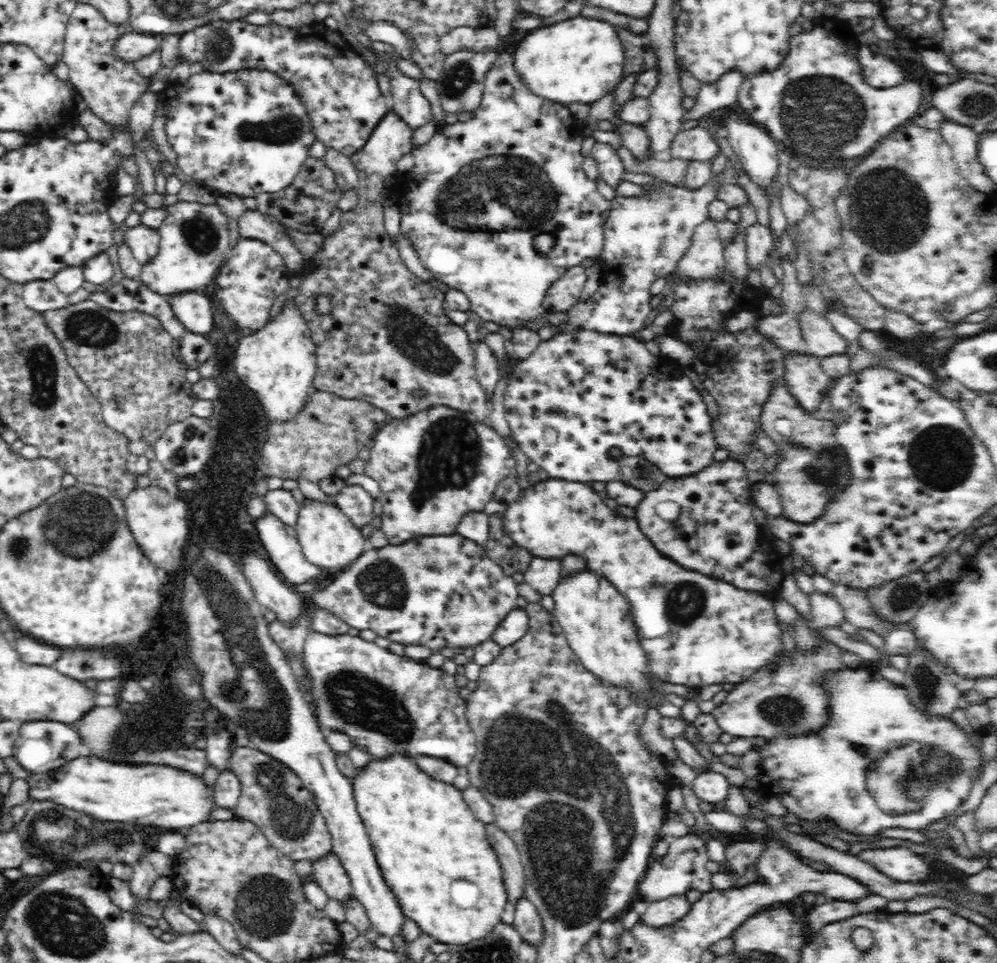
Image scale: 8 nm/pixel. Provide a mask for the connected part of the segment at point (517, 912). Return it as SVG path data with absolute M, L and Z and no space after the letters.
M524 894L518 896L518 902L514 904L514 928L525 940L538 945L542 938L542 921L533 902Z

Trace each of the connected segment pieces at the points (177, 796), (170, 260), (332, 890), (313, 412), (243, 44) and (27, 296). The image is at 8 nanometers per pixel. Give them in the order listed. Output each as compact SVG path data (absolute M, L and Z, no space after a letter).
M78 756L40 776L29 772L26 780L29 784L28 801L50 800L65 808L92 814L100 820L138 822L146 826L156 824L170 831L207 821L207 813L213 806L211 790L202 780L174 768L152 764L130 766L94 756Z
M179 200L170 206L162 205L162 209L166 215L156 230L160 254L158 254L158 258L154 258L154 262L150 262L148 266L142 268L139 280L150 291L164 296L192 290L201 292L212 282L212 278L215 278L220 266L229 254L230 216L226 212L222 212L217 203L202 204L200 202L188 202L188 200Z
M331 851L310 860L315 880L326 891L329 898L344 900L351 894L351 883L340 859Z
M313 388L307 392L303 406L294 412L290 418L272 418L266 426L266 442L262 446L260 470L264 476L279 476L281 479L305 476L308 480L318 483L323 478L334 474L337 465L346 465L358 455L358 446L365 445L371 440L388 416L383 410L359 399L346 399L330 392Z
M218 19L179 35L178 48L179 55L196 67L216 71L238 70L244 67L265 68L277 72L290 82L296 82L297 86L304 90L305 102L309 103L317 138L327 147L333 146L348 157L366 142L378 118L389 108L390 98L380 93L374 71L357 55L353 46L338 30L333 31L322 22L306 25L301 29L291 29L272 22L269 25L256 25L244 19Z
M52 279L34 280L23 285L23 300L32 310L43 313L70 305L69 294L58 289Z

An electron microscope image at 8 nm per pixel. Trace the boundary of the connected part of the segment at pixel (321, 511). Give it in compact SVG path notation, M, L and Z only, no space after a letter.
M305 496L298 503L298 516L294 520L297 540L303 550L304 556L316 566L321 566L331 577L337 571L344 570L352 560L362 554L368 543L362 536L360 529L354 527L350 517L331 500L318 500Z

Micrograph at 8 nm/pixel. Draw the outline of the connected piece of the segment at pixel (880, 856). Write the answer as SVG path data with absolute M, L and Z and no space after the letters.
M898 846L898 848L882 848L882 850L864 850L860 852L860 858L876 864L878 870L882 870L894 880L920 882L930 878L930 862L910 852L908 848Z

